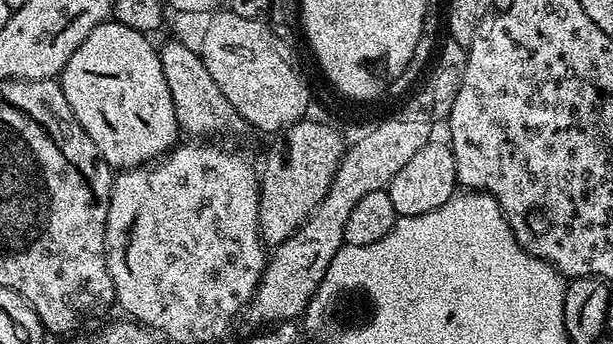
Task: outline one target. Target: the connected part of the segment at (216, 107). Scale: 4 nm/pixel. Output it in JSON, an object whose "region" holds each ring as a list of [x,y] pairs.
{"region":[[[170,41],[166,46],[161,46],[160,56],[164,67],[164,79],[168,83],[168,91],[172,91],[172,107],[176,111],[176,123],[183,134],[191,133],[194,139],[218,139],[221,133],[234,133],[238,128],[243,128],[242,116],[224,99],[224,91],[216,87],[216,79],[204,67],[201,52],[197,48],[189,49],[182,41]]]}

